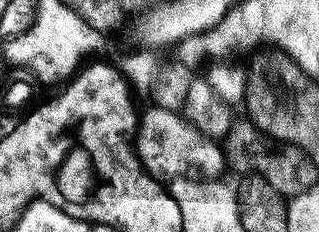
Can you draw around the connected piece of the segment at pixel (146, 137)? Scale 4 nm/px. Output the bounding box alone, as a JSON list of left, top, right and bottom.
[133,105,229,181]

